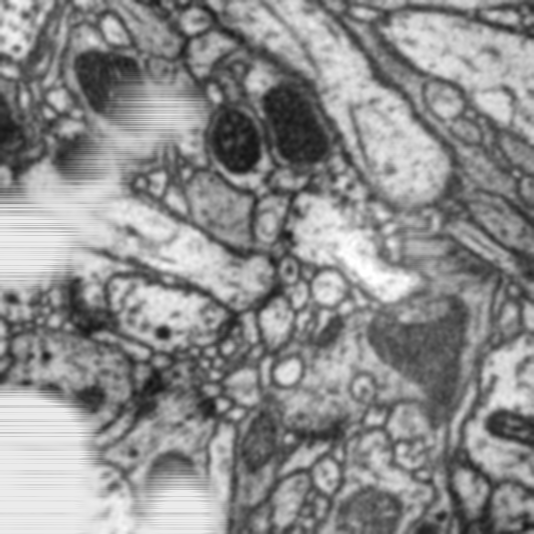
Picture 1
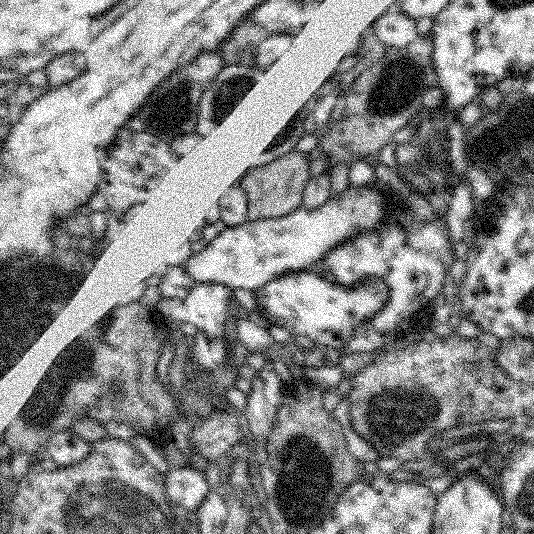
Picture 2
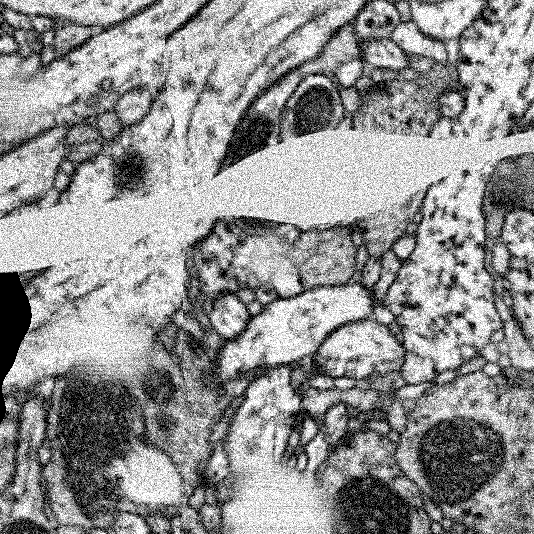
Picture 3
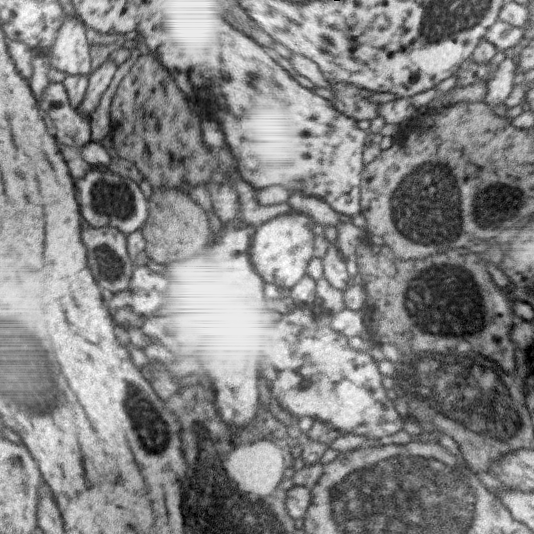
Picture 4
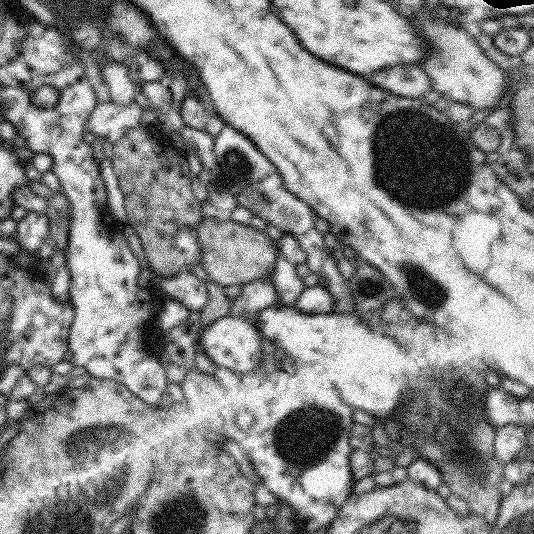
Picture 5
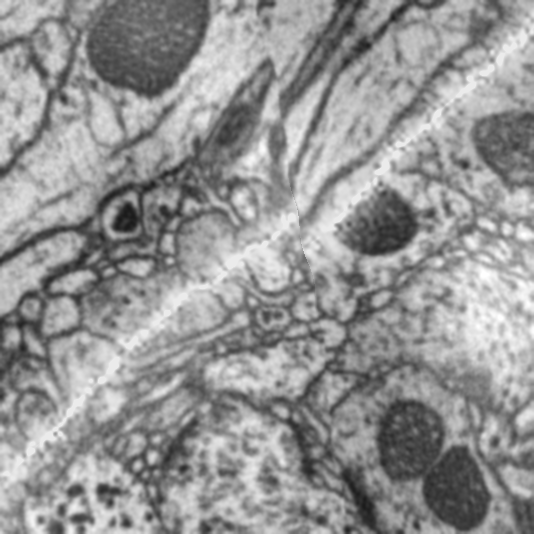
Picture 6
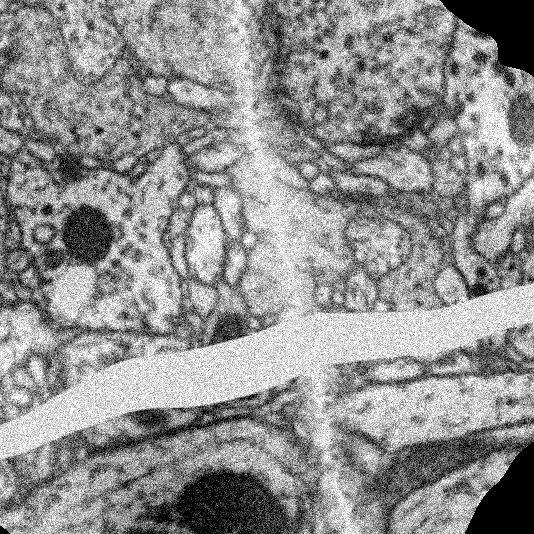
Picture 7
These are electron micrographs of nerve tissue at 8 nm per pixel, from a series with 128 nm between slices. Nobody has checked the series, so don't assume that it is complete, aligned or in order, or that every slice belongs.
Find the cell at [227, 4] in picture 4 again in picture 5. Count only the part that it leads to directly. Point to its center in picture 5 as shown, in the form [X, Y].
[56, 206]

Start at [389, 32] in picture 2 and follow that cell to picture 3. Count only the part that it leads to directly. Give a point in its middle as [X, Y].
[410, 38]

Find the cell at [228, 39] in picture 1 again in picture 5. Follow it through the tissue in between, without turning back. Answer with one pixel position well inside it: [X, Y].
[108, 122]

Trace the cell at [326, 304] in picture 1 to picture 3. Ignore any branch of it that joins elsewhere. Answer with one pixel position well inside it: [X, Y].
[230, 315]

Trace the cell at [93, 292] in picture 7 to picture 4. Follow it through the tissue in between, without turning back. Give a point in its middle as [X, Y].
[310, 369]

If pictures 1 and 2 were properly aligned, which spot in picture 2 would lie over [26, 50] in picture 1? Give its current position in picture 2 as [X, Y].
[486, 59]

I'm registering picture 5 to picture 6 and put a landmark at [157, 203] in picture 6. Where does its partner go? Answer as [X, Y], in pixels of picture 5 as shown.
[277, 202]

